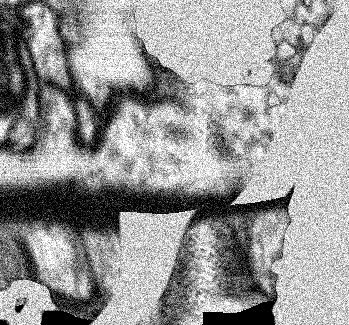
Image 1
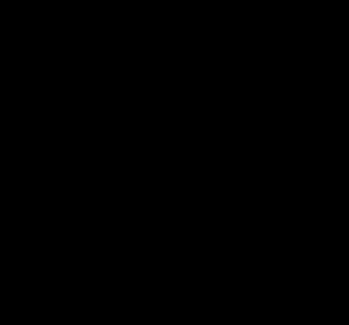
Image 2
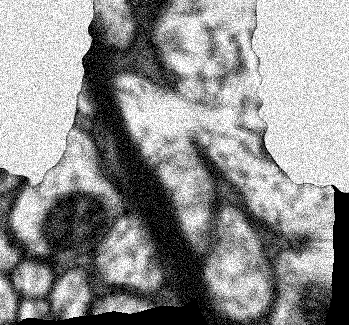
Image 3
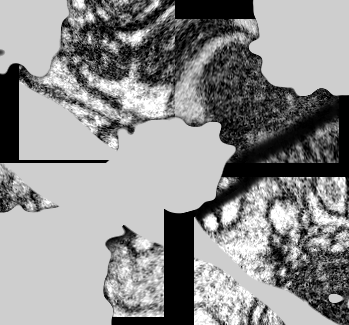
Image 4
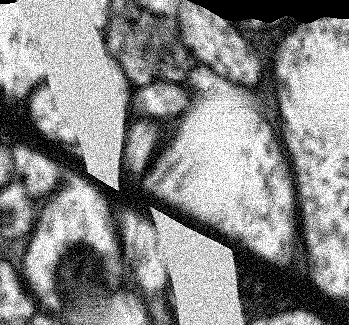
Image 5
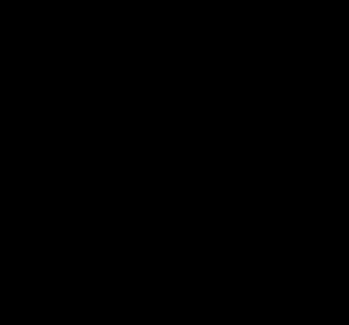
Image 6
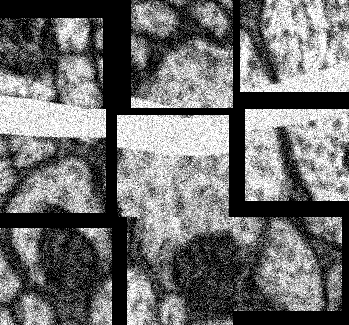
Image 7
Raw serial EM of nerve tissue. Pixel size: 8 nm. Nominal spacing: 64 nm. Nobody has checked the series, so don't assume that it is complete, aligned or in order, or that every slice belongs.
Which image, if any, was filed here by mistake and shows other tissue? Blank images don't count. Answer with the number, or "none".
4

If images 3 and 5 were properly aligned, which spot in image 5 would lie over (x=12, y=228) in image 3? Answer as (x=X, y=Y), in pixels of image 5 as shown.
(x=25, y=272)

